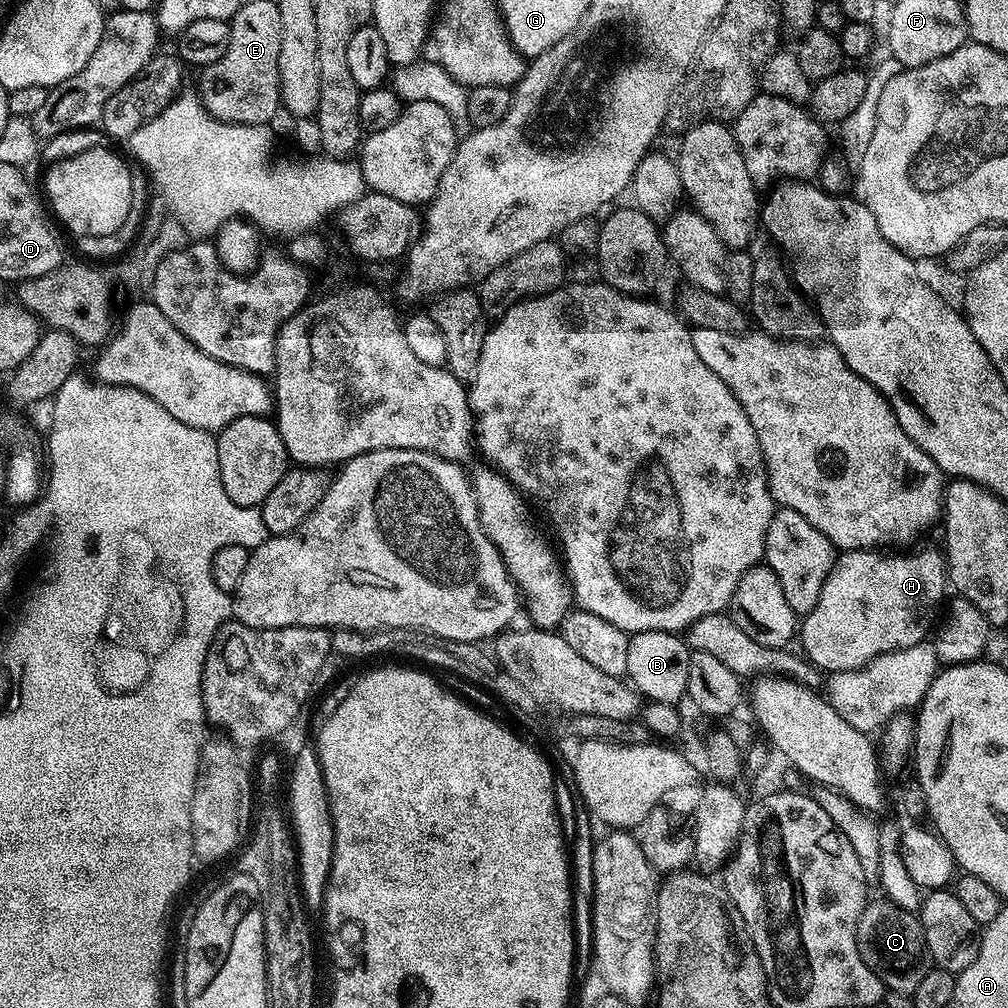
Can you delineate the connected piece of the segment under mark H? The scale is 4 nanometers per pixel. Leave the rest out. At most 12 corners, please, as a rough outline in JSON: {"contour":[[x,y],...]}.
{"contour":[[840,552],[798,628],[828,674],[921,643],[936,552]]}

